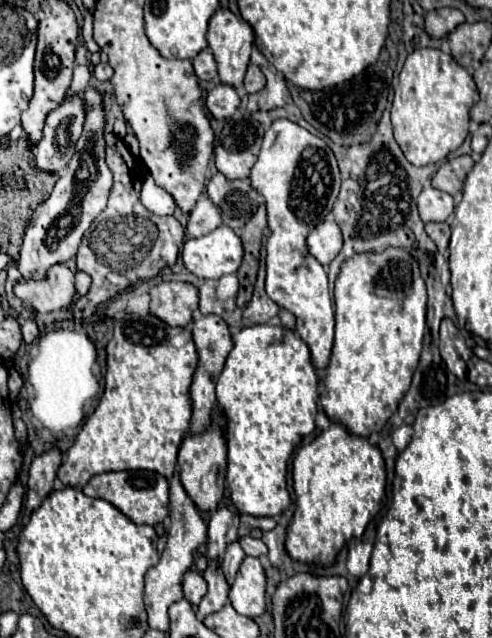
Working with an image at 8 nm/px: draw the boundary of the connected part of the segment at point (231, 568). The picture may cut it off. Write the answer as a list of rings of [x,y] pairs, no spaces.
[[[232,542],[228,548],[226,548],[226,554],[224,554],[224,562],[222,562],[222,570],[224,570],[224,576],[228,580],[228,584],[234,582],[234,576],[242,564],[242,558],[244,558],[244,550],[240,546],[240,542]]]

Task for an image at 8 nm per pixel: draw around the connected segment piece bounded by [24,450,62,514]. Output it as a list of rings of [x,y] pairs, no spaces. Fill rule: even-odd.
[[[48,450],[42,456],[36,456],[28,470],[28,492],[24,502],[24,512],[34,512],[42,500],[54,490],[56,472],[62,464],[62,456],[58,450]]]

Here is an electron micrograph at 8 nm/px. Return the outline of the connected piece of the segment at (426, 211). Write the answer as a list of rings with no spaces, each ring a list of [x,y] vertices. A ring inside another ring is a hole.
[[[424,186],[418,196],[418,210],[422,222],[444,222],[454,212],[454,200],[446,192]]]

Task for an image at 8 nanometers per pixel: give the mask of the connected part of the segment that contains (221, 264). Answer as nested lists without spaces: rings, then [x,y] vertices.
[[[226,224],[218,226],[214,232],[190,238],[182,246],[182,262],[184,266],[198,278],[222,278],[224,274],[232,274],[242,264],[242,242],[234,230]]]

